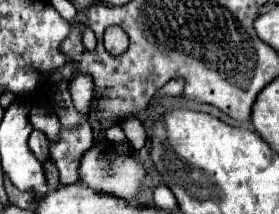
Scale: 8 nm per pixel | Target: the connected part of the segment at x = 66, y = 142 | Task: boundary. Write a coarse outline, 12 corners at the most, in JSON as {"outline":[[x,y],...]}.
{"outline":[[91,127],[63,129],[51,145],[63,185],[79,181],[79,159],[91,149]]}

